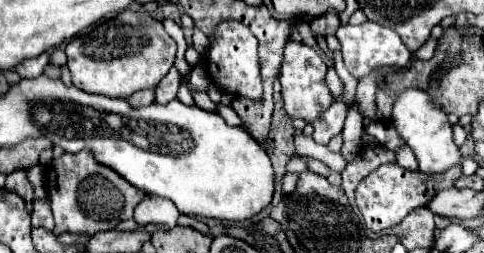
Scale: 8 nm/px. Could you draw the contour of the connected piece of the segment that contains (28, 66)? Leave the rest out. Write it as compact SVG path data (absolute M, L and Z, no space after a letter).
M42 53L36 59L26 59L24 63L20 63L16 67L16 73L20 77L38 77L38 75L42 75L42 71L48 63L50 63L50 53Z

